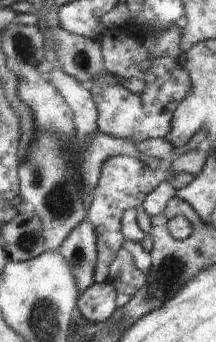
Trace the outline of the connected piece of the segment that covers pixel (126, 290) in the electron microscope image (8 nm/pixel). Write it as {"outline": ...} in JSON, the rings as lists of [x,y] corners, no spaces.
{"outline":[[[121,247],[114,260],[109,264],[107,280],[115,288],[116,304],[124,306],[146,282],[146,274],[134,262],[134,257],[128,249]]]}

